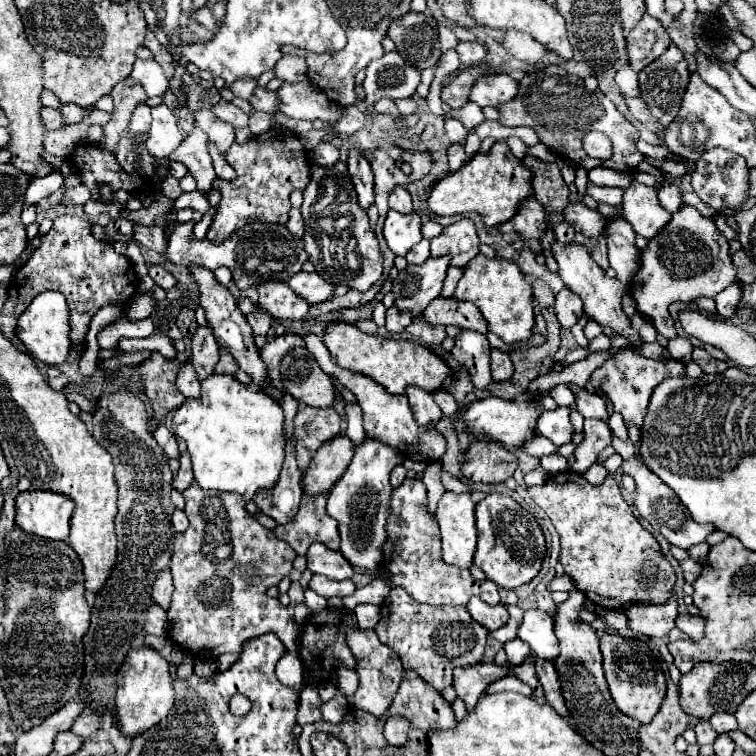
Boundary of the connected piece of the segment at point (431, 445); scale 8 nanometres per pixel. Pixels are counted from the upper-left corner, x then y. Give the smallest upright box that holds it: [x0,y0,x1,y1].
[304,334,446,462]

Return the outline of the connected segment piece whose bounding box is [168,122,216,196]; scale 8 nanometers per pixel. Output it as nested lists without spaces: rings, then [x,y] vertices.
[[[196,122],[192,132],[186,136],[184,144],[176,148],[176,152],[172,152],[168,160],[182,162],[188,168],[188,172],[194,176],[198,184],[198,192],[202,192],[204,196],[212,192],[212,182],[216,180],[216,172],[208,154],[208,136],[198,128]]]

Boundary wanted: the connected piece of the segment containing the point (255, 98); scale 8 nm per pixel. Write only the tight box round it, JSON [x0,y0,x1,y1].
[248,86,276,114]

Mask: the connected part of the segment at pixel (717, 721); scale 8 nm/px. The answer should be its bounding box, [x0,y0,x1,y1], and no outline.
[710,714,736,734]

